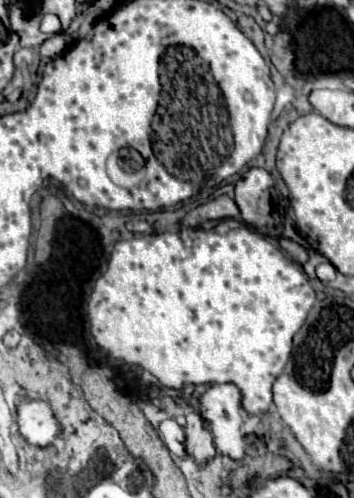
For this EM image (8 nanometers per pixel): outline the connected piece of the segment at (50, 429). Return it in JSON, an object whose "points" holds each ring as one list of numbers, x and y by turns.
{"points":[[22,400,18,406,20,434,34,446,48,446,58,438,60,424,44,400]]}

